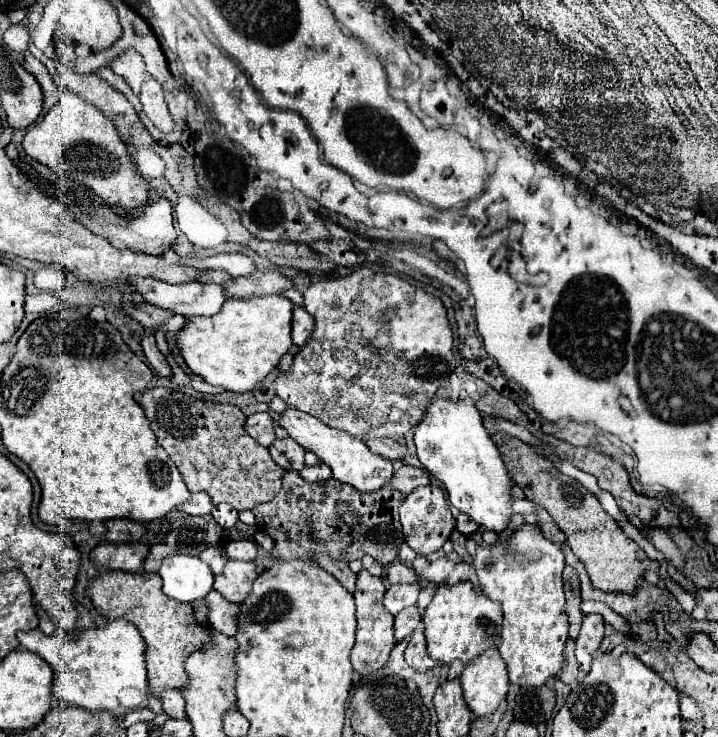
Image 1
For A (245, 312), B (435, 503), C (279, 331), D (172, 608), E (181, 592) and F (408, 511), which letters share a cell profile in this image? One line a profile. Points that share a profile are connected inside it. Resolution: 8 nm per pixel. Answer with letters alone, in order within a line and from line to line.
A C
B F
D
E

